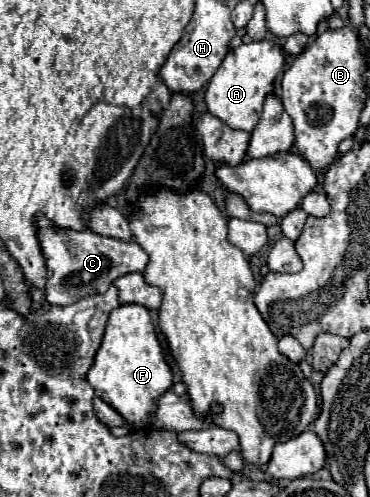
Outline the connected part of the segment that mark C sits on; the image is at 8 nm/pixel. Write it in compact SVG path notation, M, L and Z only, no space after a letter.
M37 217L39 227L39 243L43 249L43 255L47 259L47 285L45 295L51 305L71 305L87 295L105 293L109 285L127 273L143 271L149 263L149 255L137 245L135 241L117 241L111 237L101 237L93 233L91 229L85 231L67 231L67 229L55 229L49 219Z

